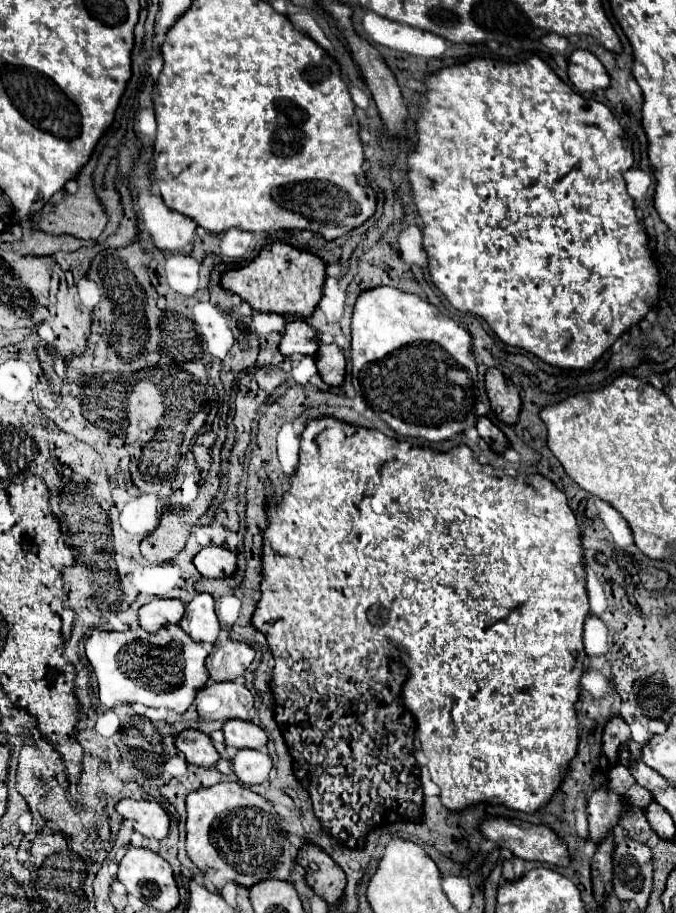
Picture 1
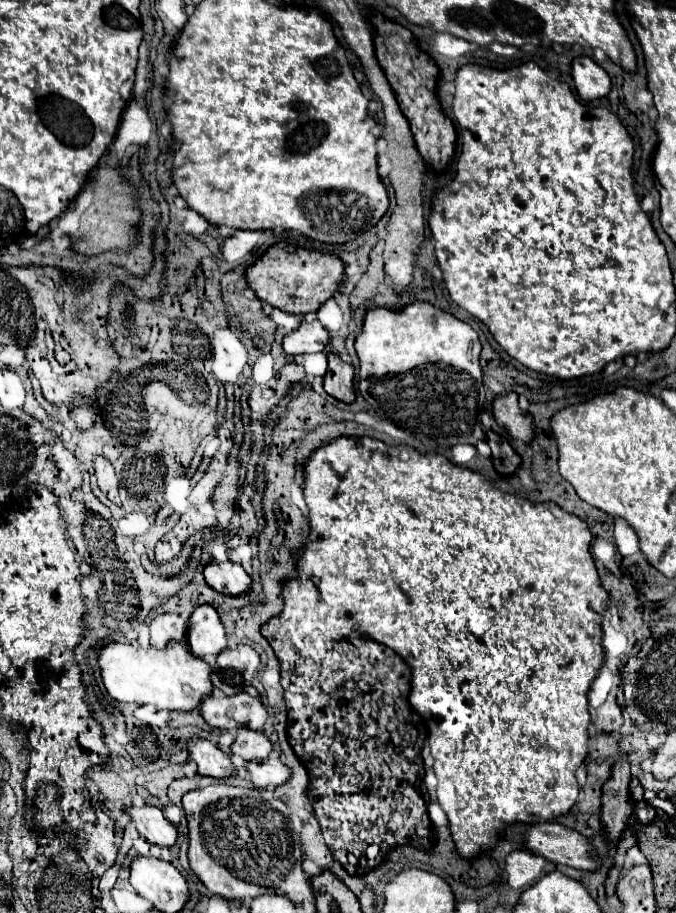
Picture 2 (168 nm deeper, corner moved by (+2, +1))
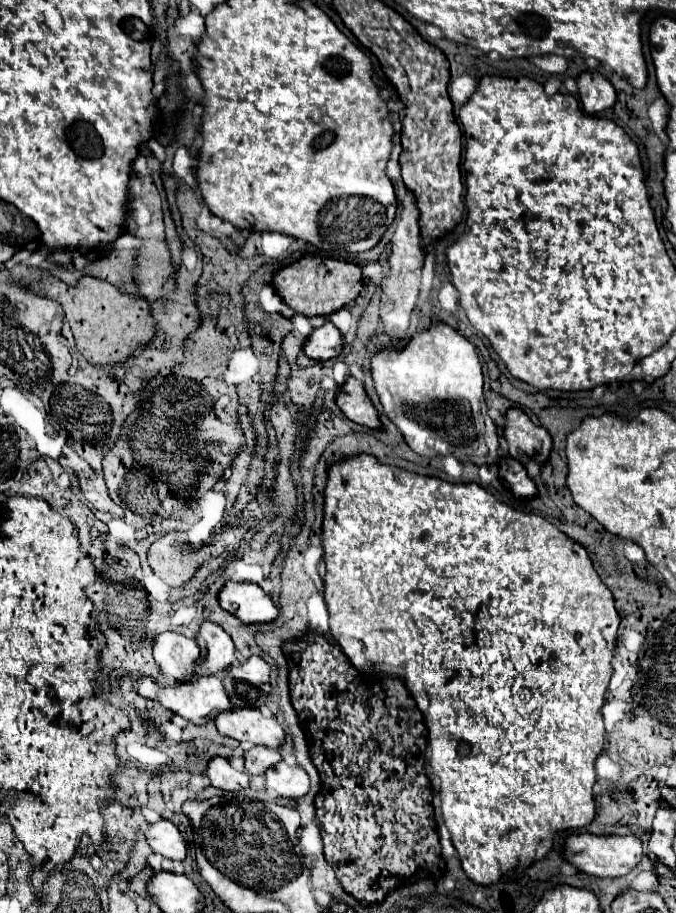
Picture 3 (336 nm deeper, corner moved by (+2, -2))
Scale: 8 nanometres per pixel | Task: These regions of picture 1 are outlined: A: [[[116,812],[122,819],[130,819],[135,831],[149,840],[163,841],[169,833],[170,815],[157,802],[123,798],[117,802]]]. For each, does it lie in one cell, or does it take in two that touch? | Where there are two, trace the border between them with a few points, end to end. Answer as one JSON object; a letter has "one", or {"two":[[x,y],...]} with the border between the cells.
{"A":"one"}

